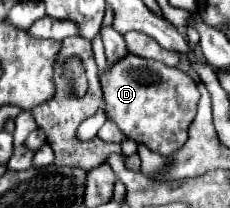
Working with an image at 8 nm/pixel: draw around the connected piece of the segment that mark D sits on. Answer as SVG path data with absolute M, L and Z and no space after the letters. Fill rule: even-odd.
M102 27L102 39L108 65L114 65L120 57L124 57L100 77L108 117L118 123L126 137L144 143L158 155L172 155L186 143L188 129L196 117L200 91L194 79L176 67L162 65L160 61L150 61L148 69L146 59L128 55L122 35L112 27Z

